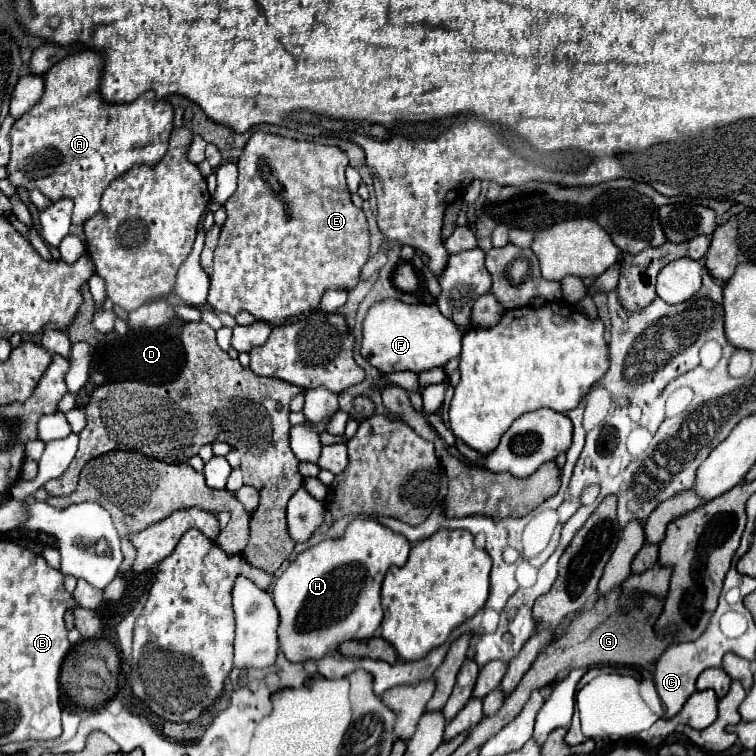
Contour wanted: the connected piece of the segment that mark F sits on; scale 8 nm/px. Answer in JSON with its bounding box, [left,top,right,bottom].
[361,299,461,373]

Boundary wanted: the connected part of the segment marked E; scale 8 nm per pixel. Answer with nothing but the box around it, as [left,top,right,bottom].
[209,131,369,325]

